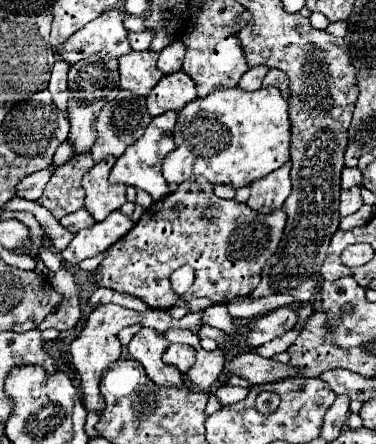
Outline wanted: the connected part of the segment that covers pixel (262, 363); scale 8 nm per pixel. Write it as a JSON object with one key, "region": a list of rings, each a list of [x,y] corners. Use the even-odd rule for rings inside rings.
{"region":[[[245,353],[229,361],[229,373],[245,377],[251,385],[261,383],[277,383],[279,379],[293,379],[299,377],[299,369],[291,365],[277,363],[273,359],[259,357],[255,353]]]}

